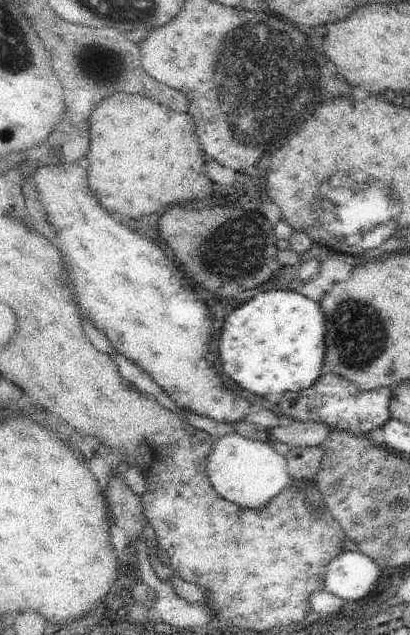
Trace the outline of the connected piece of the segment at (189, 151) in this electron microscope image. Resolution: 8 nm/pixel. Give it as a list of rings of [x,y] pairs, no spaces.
[[[114,93],[114,96],[102,101],[100,106],[97,106],[92,114],[91,122],[93,127],[91,128],[91,148],[90,154],[88,154],[87,160],[91,163],[91,169],[89,170],[91,184],[94,194],[98,195],[102,204],[106,204],[109,211],[117,217],[122,219],[134,218],[138,222],[141,222],[142,216],[152,216],[156,212],[160,212],[164,206],[174,207],[176,204],[184,205],[194,204],[194,200],[202,201],[202,198],[206,198],[206,188],[215,188],[215,182],[210,178],[207,172],[207,164],[210,161],[208,154],[205,151],[204,143],[202,142],[201,136],[199,134],[199,126],[194,115],[188,111],[181,113],[176,109],[173,109],[170,105],[165,105],[164,103],[159,103],[156,99],[152,97],[139,94],[127,94],[127,93]]]

